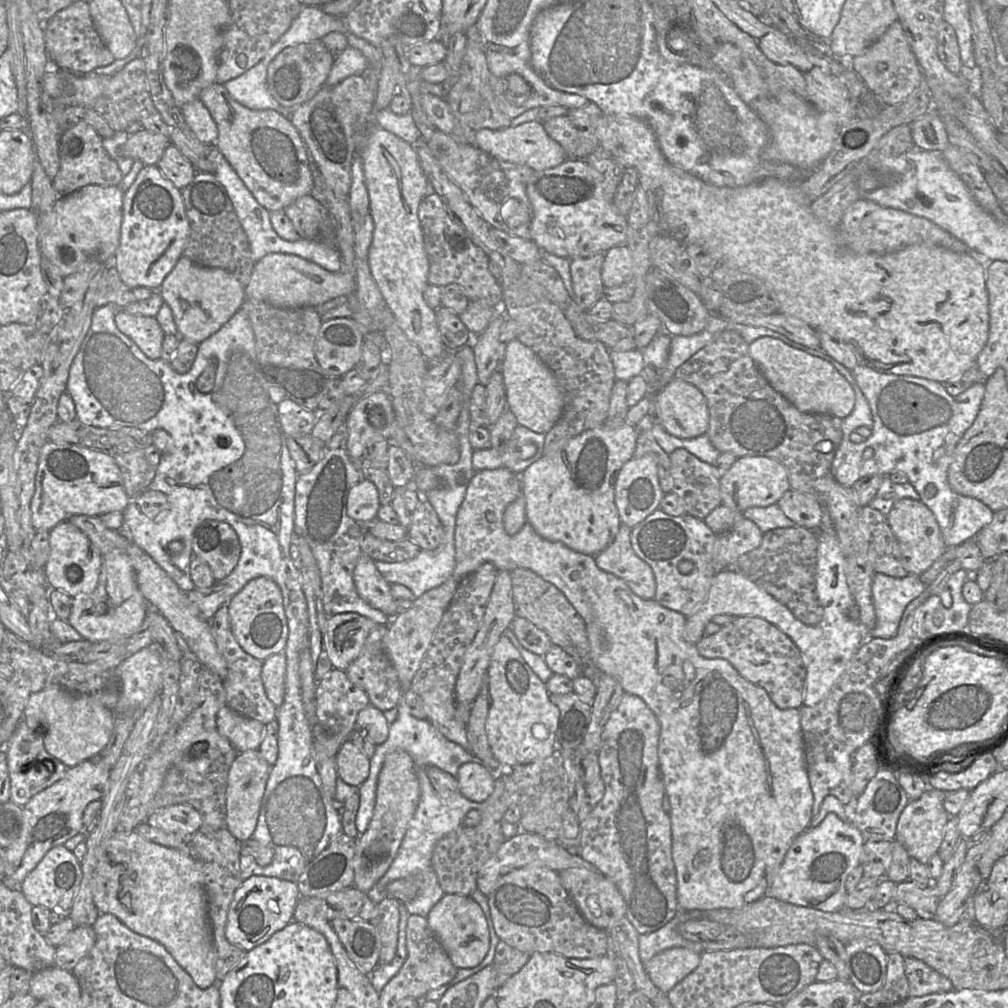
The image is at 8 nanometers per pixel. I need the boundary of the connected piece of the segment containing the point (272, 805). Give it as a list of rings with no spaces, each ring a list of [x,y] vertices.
[[[293,718],[283,721],[283,727],[278,724],[278,758],[272,765],[267,780],[265,792],[262,798],[256,829],[252,838],[261,845],[274,851],[272,862],[266,866],[260,866],[255,859],[247,855],[245,863],[249,865],[249,873],[245,878],[251,876],[276,877],[296,883],[307,865],[324,851],[328,845],[343,833],[341,822],[341,804],[337,804],[335,798],[329,796],[322,783],[315,759],[311,723],[308,718]]]

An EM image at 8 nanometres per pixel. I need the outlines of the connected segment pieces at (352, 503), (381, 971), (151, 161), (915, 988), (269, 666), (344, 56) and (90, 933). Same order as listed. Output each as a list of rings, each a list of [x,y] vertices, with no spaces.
[[[362,479],[354,485],[347,498],[347,514],[358,522],[377,519],[377,512],[381,506],[376,485]]]
[[[401,904],[401,920],[399,925],[396,955],[390,963],[384,965],[377,965],[377,967],[368,975],[371,984],[378,992],[380,992],[385,986],[385,984],[394,975],[397,974],[403,962],[405,961],[405,958],[407,956],[405,929],[407,918],[409,915],[410,913]]]
[[[141,130],[128,135],[127,140],[122,147],[122,151],[124,157],[130,158],[133,161],[139,161],[144,166],[156,166],[169,145],[169,139],[159,133]]]
[[[905,958],[905,975],[909,982],[909,996],[921,997],[954,990],[952,982],[916,958]]]
[[[283,652],[267,657],[261,668],[261,679],[268,699],[277,707],[284,697],[286,658]]]
[[[348,46],[334,55],[326,86],[335,86],[345,78],[359,75],[370,67],[365,56],[353,47]]]
[[[76,926],[65,941],[57,946],[54,966],[72,971],[85,957],[96,942],[96,933],[91,926]]]

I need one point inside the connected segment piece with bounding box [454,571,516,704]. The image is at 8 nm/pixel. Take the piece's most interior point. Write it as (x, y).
(499, 614)

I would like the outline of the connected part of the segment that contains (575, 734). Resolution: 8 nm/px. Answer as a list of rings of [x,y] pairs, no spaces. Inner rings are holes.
[[[550,694],[550,701],[560,711],[558,726],[555,734],[555,750],[570,751],[582,744],[591,720],[591,704],[583,702],[577,694]]]

